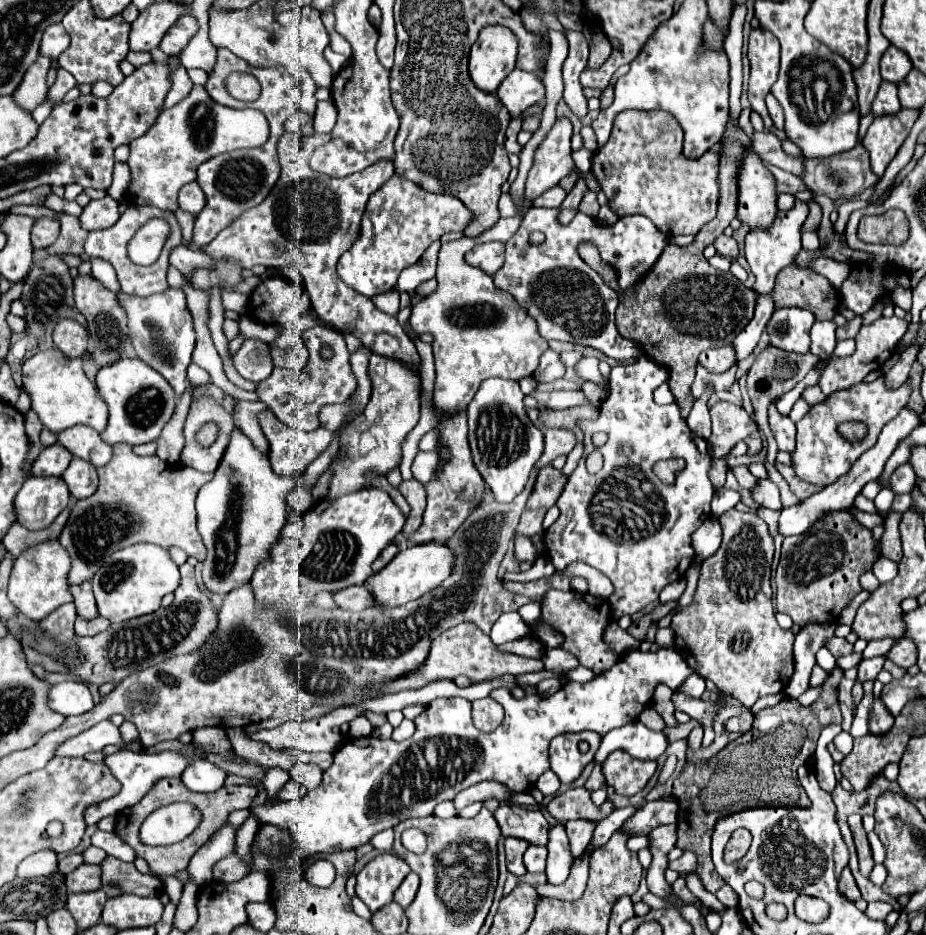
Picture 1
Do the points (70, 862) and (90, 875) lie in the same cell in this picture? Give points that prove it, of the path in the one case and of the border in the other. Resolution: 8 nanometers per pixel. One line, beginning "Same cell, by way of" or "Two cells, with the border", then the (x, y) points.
Two cells, with the border (62, 877), (68, 875), (68, 873), (71, 873), (72, 871), (74, 871), (74, 869), (80, 867), (80, 865), (85, 864)

